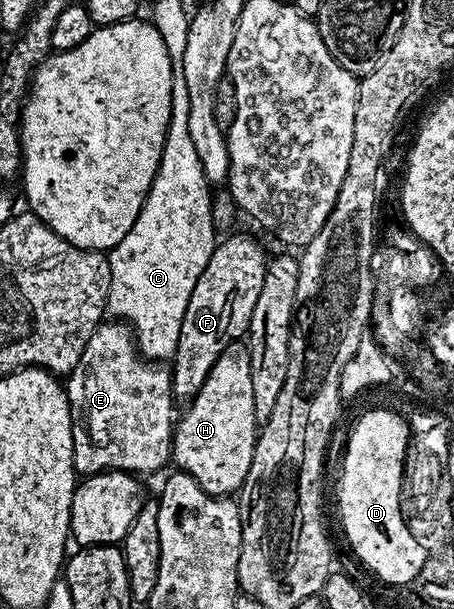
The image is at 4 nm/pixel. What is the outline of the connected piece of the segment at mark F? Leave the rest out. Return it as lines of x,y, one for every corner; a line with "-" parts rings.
229,236
220,241
213,249
211,258
195,290
191,290
191,302
183,313
183,326
179,326
179,346
171,361
173,398
177,402
188,402
207,382
211,366
227,350
227,346
238,343
248,333
251,310
263,290
267,255
249,236

